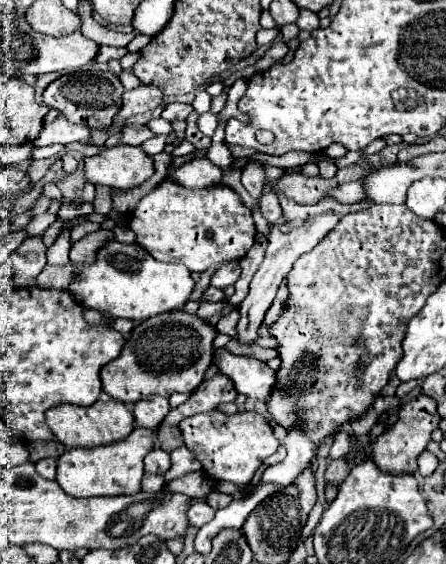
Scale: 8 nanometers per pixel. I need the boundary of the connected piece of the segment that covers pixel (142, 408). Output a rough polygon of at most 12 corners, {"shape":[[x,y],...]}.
{"shape":[[150,395],[134,405],[136,425],[156,429],[170,411],[166,397]]}

